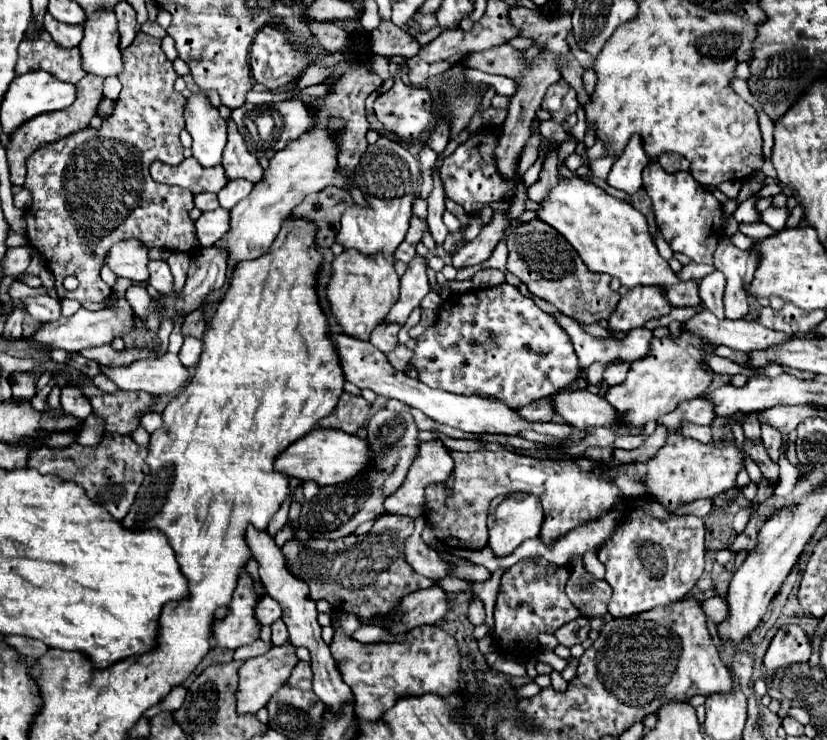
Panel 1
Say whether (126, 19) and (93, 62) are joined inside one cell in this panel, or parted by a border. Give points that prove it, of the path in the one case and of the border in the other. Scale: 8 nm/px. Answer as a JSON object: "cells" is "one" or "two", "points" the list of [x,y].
{"cells":"two","points":[[114,10],[119,31],[119,46],[123,52]]}

